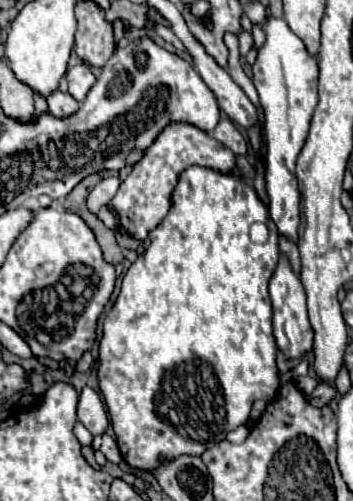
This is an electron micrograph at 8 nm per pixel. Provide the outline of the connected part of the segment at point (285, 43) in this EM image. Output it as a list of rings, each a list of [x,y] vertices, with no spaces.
[[[271,16],[265,24],[267,42],[259,48],[257,62],[253,64],[253,84],[259,92],[265,110],[265,136],[267,136],[267,174],[265,188],[269,196],[269,216],[277,224],[279,234],[297,244],[299,230],[299,188],[293,174],[295,160],[303,148],[309,132],[309,122],[317,106],[317,60],[307,54],[305,44],[291,32],[283,18]]]

